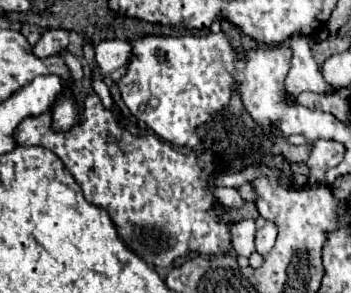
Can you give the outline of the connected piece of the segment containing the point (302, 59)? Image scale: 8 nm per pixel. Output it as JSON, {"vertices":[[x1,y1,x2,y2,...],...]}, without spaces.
{"vertices":[[296,35,292,39,292,65,290,73,286,75,286,91,290,91,294,97,302,91,314,91,314,93,332,93,334,89,324,81,324,77,318,71,316,61,312,59,310,45,306,37]]}

